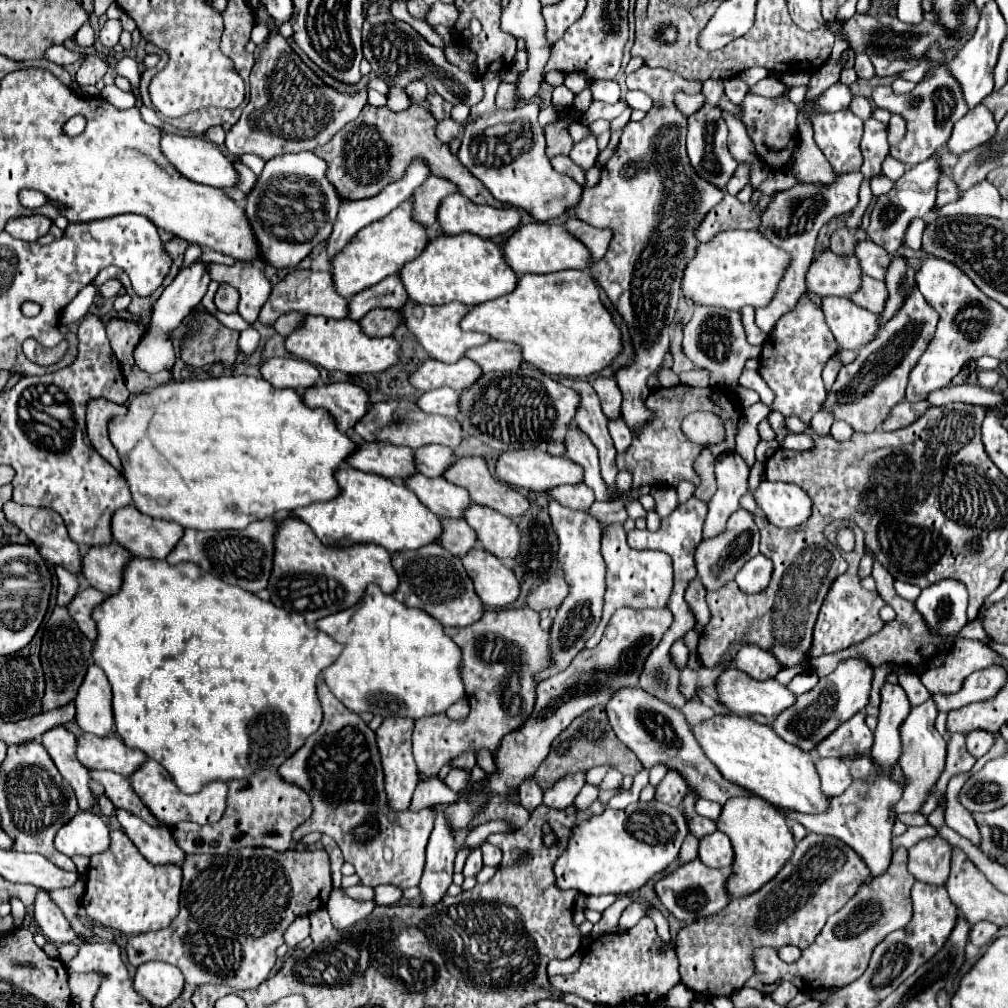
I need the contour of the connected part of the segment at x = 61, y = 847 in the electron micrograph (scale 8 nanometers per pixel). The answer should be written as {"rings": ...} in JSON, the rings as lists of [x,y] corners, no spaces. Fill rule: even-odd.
{"rings":[[[78,811],[70,823],[56,833],[56,849],[68,857],[98,855],[110,845],[110,829],[92,811]]]}

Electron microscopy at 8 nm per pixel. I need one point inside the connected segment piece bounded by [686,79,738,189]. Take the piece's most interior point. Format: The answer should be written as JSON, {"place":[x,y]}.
{"place":[709,155]}

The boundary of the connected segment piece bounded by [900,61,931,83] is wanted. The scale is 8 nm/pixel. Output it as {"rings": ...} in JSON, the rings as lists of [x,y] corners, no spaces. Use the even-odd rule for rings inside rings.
{"rings":[[[922,61],[918,66],[915,68],[908,70],[908,71],[903,71],[900,73],[900,77],[903,79],[906,79],[907,81],[912,81],[914,83],[917,83],[921,80],[921,78],[926,74],[926,72],[930,69],[930,63],[926,61]]]}

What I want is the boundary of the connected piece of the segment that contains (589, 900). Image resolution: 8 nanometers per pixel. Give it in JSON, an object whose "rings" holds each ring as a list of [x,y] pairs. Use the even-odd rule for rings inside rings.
{"rings":[[[598,895],[598,897],[586,897],[586,909],[594,909],[594,911],[604,911],[608,909],[612,903],[616,901],[614,895]]]}

